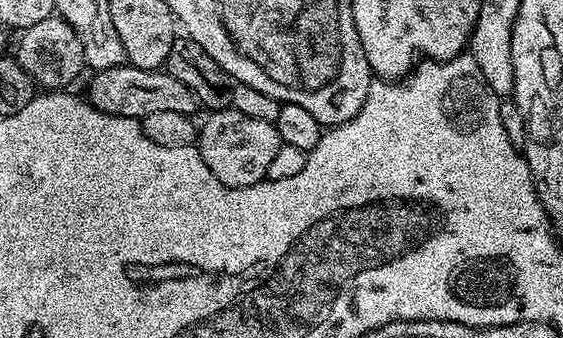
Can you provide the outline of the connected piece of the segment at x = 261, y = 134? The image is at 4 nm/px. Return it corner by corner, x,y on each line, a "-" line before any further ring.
231,107
219,108
207,116
210,117
197,129
196,147
208,170
212,170
224,186
233,188
252,186
266,179
268,166
282,145
276,126
259,122
257,118
248,118
248,114
240,114
240,110

